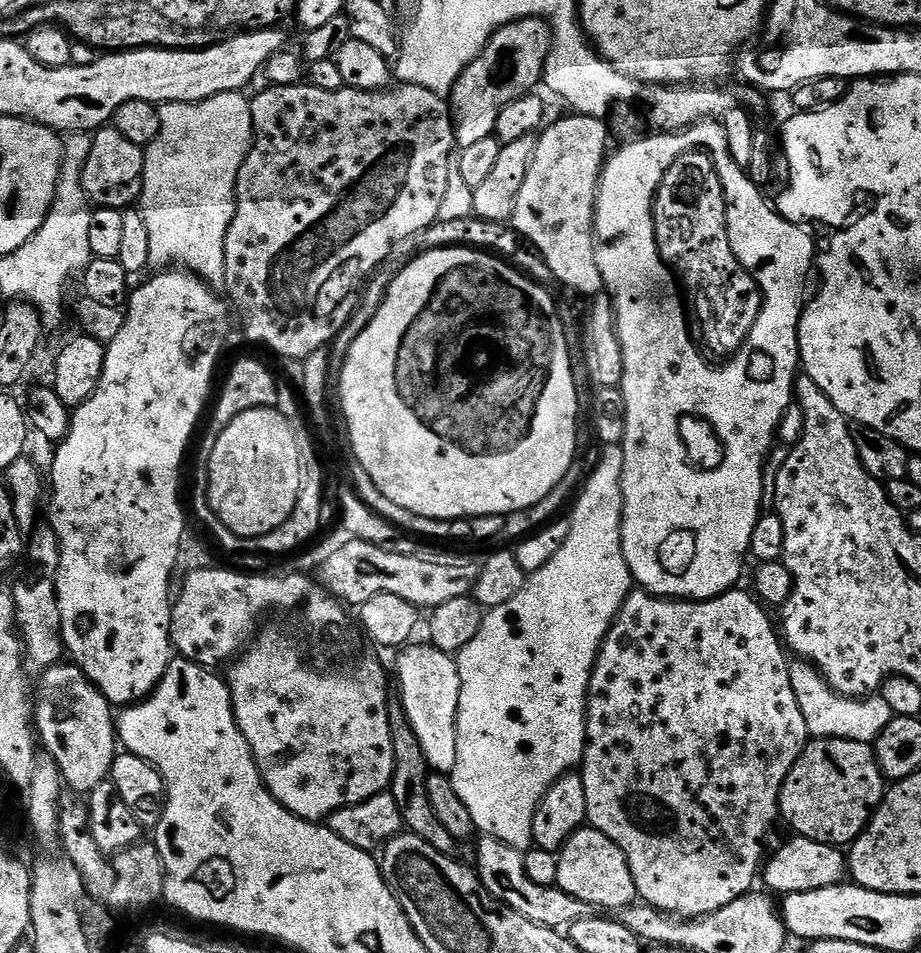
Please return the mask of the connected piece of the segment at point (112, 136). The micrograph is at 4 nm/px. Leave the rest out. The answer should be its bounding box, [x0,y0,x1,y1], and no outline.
[82,126,144,209]

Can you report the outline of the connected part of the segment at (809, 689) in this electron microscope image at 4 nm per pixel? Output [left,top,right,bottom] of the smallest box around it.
[790,662,894,744]

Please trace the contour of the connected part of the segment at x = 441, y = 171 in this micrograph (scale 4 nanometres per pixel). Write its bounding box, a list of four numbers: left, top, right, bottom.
[222,82,456,362]

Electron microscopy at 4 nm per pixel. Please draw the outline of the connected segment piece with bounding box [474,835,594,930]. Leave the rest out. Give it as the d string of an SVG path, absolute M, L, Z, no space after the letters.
M481 835L479 839L475 841L477 844L474 871L479 876L482 886L486 886L488 893L498 902L510 906L510 910L522 914L538 926L557 930L567 930L574 922L590 918L594 914L592 905L566 894L560 888L538 886L538 882L530 882L530 874L526 874L524 852L521 849L506 846L506 842L493 836Z

